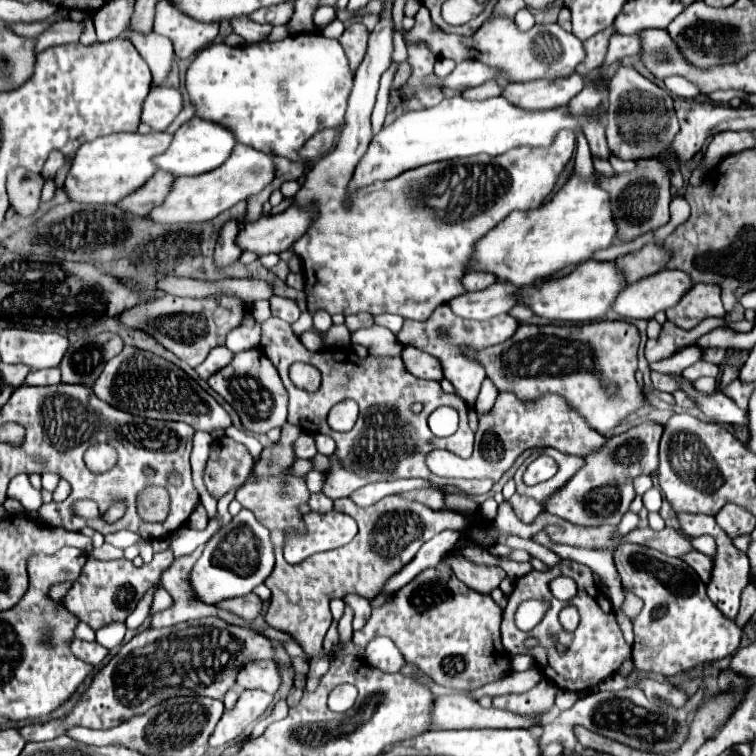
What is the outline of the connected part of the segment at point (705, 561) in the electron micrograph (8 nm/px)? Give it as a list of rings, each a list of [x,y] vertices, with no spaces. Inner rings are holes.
[[[692,551],[692,553],[688,553],[688,557],[682,557],[682,559],[698,573],[698,577],[700,577],[704,583],[710,581],[710,573],[712,573],[712,569],[714,569],[714,559],[712,559],[710,555],[704,555],[704,553],[700,553],[700,551]]]

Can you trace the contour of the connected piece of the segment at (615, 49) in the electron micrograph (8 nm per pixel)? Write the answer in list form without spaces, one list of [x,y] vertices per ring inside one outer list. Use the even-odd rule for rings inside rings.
[[[632,33],[632,35],[612,35],[610,37],[610,47],[608,47],[608,55],[604,61],[604,67],[608,67],[612,61],[624,59],[628,55],[638,55],[642,51],[642,39],[640,33]]]

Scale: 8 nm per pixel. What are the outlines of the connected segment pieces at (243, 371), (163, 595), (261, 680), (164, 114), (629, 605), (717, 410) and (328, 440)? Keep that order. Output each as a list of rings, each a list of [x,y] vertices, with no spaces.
[[[258,347],[236,353],[234,359],[224,369],[208,377],[208,385],[236,409],[244,429],[248,431],[268,433],[268,429],[282,427],[286,423],[286,405],[288,405],[286,389],[278,377],[278,371],[268,361],[264,351]]]
[[[158,589],[158,591],[154,593],[152,605],[150,605],[150,615],[154,615],[158,609],[164,609],[166,605],[170,605],[170,595],[168,595],[164,589]]]
[[[250,661],[240,671],[236,685],[242,689],[262,689],[274,695],[280,687],[278,665],[274,661]]]
[[[164,87],[164,89],[156,89],[156,93],[148,93],[146,101],[144,101],[144,109],[142,109],[142,121],[148,123],[154,131],[166,131],[172,121],[176,119],[176,115],[182,111],[182,93],[178,89],[172,87]]]
[[[623,589],[623,591],[625,594],[625,599],[622,605],[622,610],[626,617],[630,617],[630,621],[632,621],[632,617],[636,617],[642,609],[642,600],[629,591],[626,591],[626,589]]]
[[[688,379],[684,381],[684,389],[696,403],[698,409],[716,423],[730,423],[730,425],[738,425],[738,427],[746,427],[748,425],[748,413],[744,409],[740,409],[732,399],[728,399],[722,393],[716,393],[714,397],[704,397],[704,393],[696,393],[696,389],[690,387]]]
[[[316,435],[314,439],[316,439],[316,447],[318,447],[320,453],[332,455],[336,451],[336,443],[334,443],[334,439],[330,435]]]

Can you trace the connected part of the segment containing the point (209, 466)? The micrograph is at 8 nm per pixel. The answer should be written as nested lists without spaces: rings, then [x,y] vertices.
[[[228,437],[216,439],[204,471],[204,483],[208,487],[208,493],[214,499],[220,499],[230,489],[240,487],[246,481],[252,465],[254,459],[242,443],[236,443]]]

